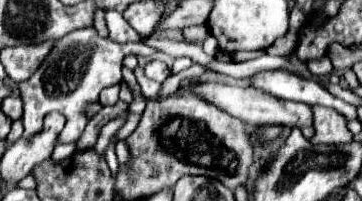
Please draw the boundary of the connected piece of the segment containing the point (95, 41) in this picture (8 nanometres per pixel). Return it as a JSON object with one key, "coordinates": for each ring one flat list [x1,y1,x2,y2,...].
{"coordinates":[[93,27,71,31,59,41,53,41,53,49,45,57,43,65,39,65,29,81,19,83,19,97,23,101,21,121,25,125,23,137,33,137,39,133,45,115,59,111,67,117,67,125,59,137,59,143,77,141,87,125,87,119,83,115,85,107,89,103,95,103,105,87,117,85,121,81,123,57,129,54,147,56,157,52,151,47,145,47,143,43,115,43,109,37,99,37]]}

